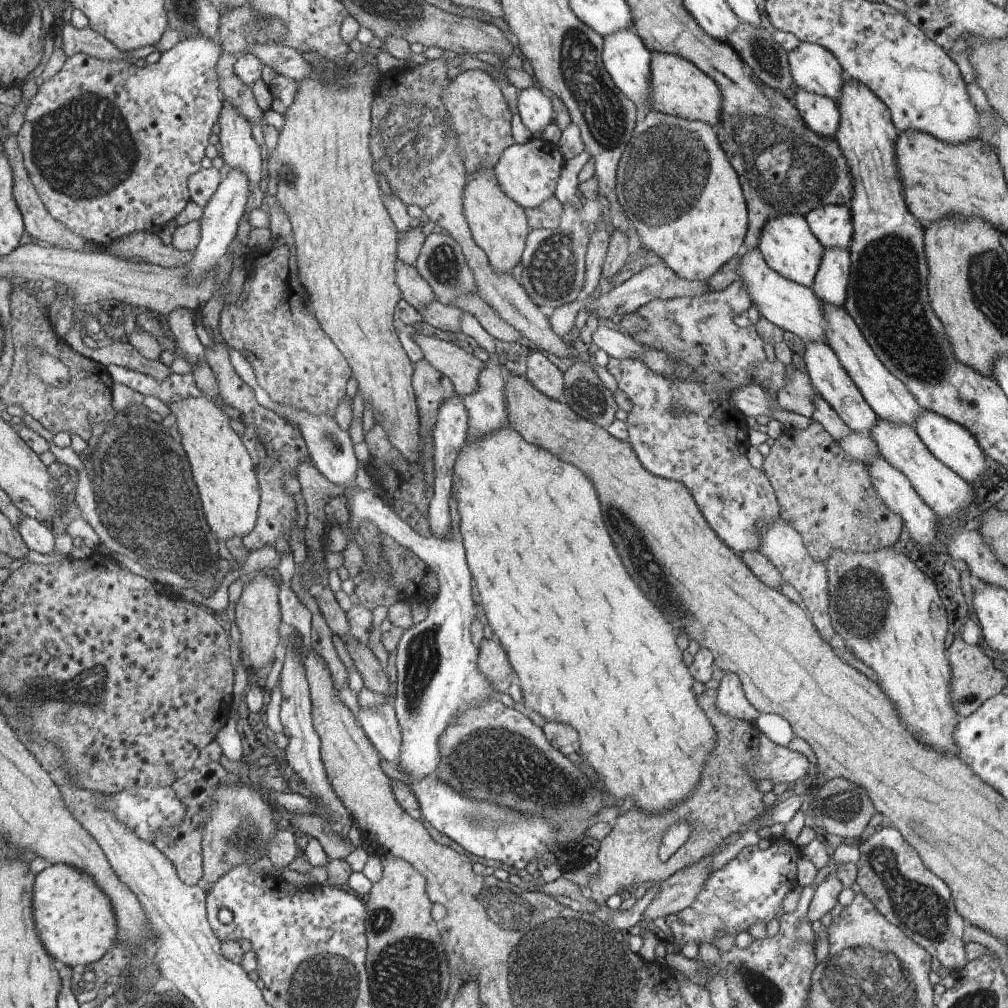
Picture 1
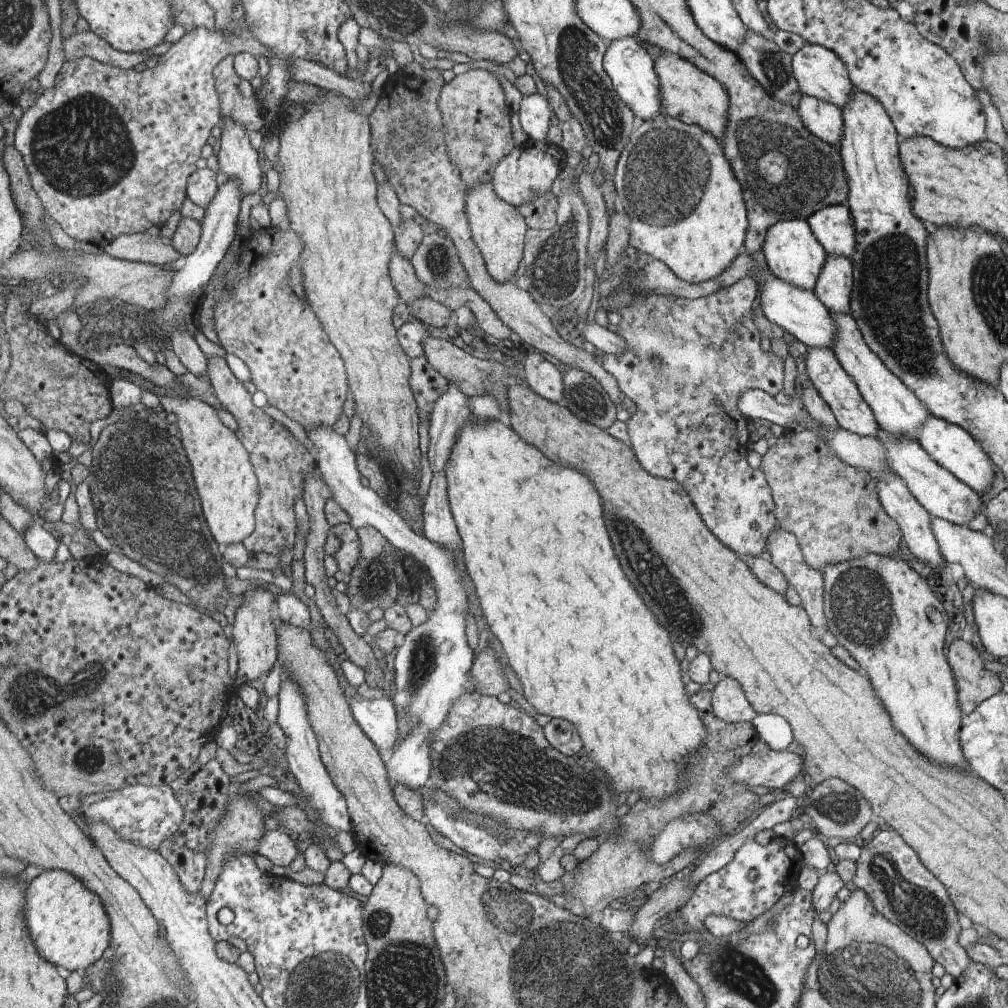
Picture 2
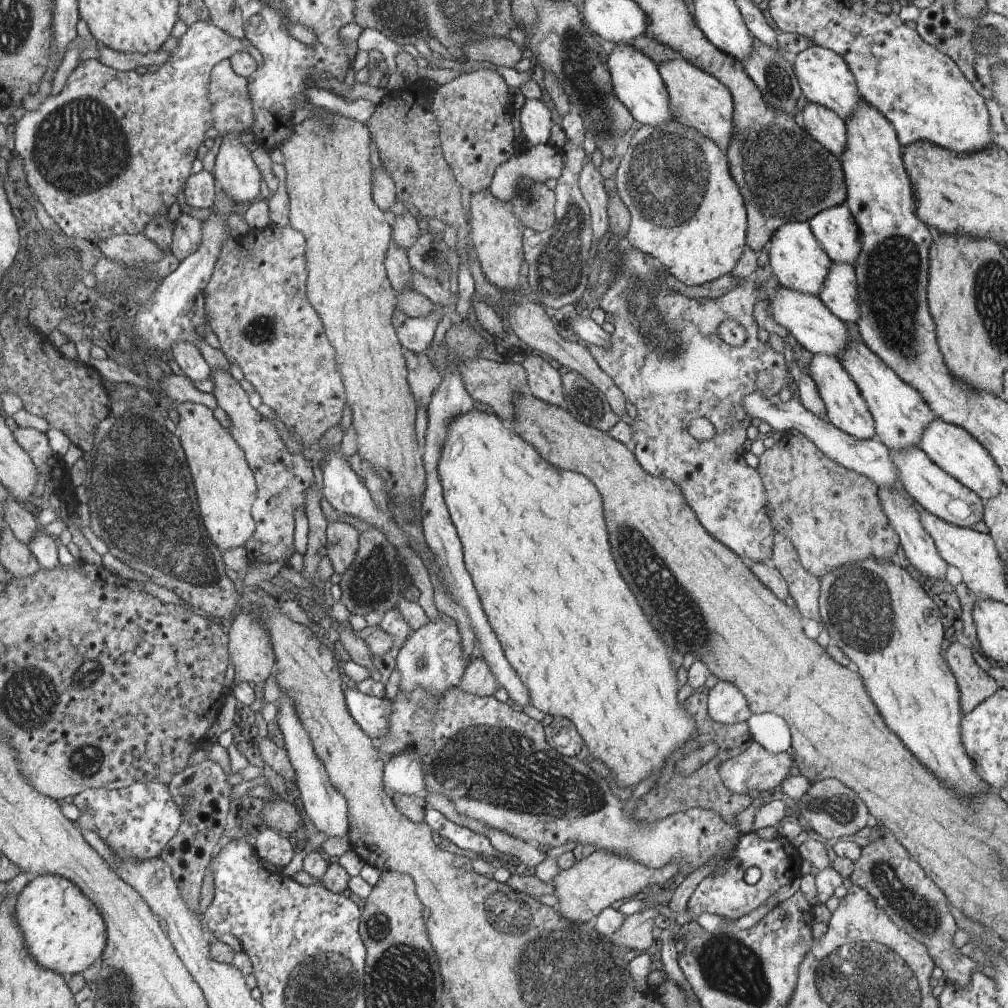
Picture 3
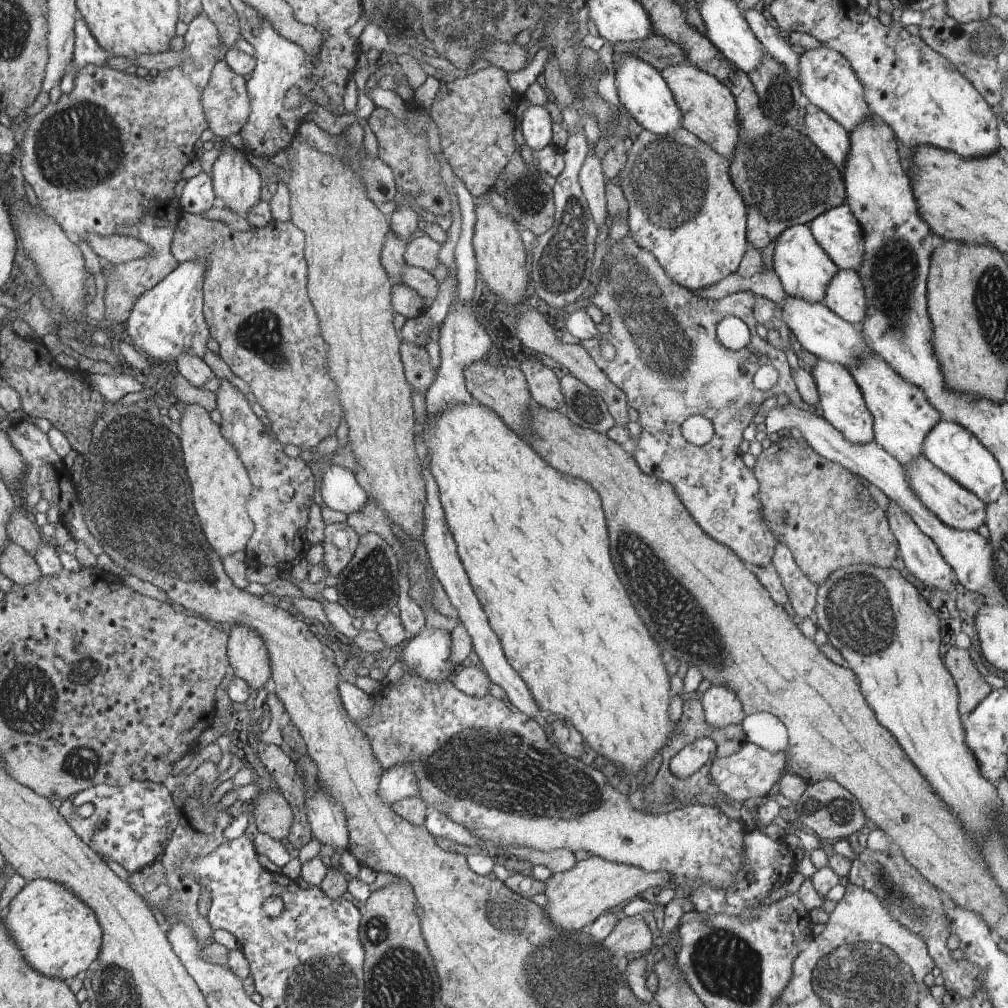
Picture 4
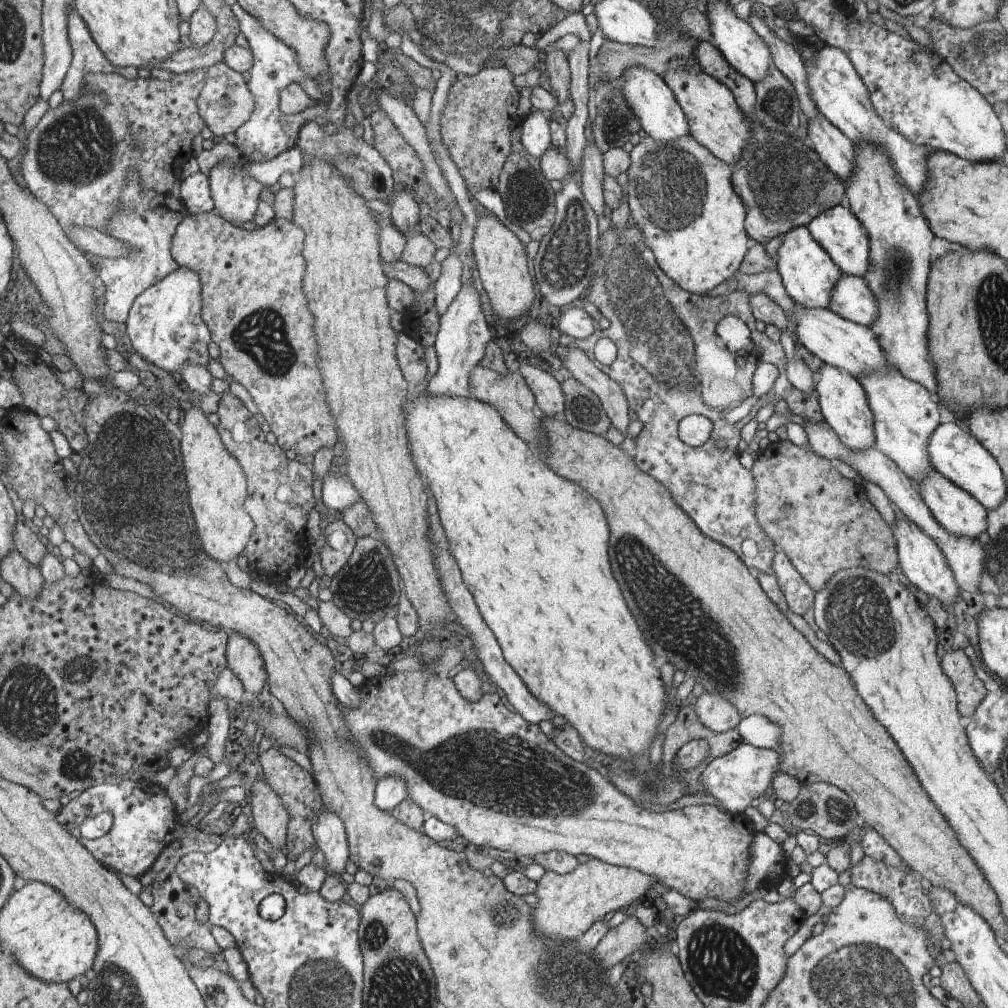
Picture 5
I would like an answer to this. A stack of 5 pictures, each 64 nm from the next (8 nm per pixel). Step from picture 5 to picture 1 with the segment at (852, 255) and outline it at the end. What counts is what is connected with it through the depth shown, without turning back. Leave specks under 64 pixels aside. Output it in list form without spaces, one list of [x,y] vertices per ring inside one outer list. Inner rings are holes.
[[[820,205],[816,210],[808,212],[805,219],[812,234],[816,236],[825,249],[844,248],[849,250],[854,229],[848,206]]]

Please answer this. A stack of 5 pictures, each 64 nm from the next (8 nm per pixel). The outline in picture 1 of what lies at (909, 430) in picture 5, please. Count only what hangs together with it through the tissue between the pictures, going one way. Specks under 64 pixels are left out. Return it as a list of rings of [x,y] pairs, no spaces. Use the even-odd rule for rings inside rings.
[[[820,300],[820,304],[824,310],[824,322],[826,322],[826,326],[824,326],[826,342],[832,347],[840,364],[859,388],[866,402],[876,412],[877,418],[894,422],[894,424],[910,424],[914,428],[916,416],[924,410],[918,406],[916,398],[912,396],[906,385],[884,366],[879,356],[876,356],[856,326],[856,322],[852,320],[852,316],[846,312],[844,307],[832,306],[822,300]]]

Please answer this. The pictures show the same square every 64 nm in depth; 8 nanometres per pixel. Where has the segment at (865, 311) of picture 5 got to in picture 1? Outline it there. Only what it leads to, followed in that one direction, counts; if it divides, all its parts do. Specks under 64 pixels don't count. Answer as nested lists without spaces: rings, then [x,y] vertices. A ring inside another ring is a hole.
[[[828,248],[822,254],[820,266],[811,289],[824,303],[844,307],[848,280],[850,278],[851,258],[849,250]]]

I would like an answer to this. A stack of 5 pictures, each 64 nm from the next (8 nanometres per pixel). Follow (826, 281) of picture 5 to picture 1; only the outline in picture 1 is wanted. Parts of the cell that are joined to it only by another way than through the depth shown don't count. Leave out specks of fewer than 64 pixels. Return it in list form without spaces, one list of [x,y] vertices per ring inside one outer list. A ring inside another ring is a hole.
[[[800,214],[772,216],[763,228],[758,248],[763,253],[770,268],[778,272],[780,276],[796,281],[808,288],[814,284],[814,278],[825,250],[816,236],[812,234],[805,216]]]

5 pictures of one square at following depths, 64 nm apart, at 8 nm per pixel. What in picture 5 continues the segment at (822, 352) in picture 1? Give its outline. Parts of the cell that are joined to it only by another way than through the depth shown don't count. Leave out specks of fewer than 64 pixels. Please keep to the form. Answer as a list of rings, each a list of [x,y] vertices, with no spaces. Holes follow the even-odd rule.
[[[822,364],[817,372],[820,380],[815,386],[820,412],[825,422],[838,435],[841,444],[852,452],[862,452],[875,446],[874,415],[868,406],[866,392],[858,379],[830,364]]]

